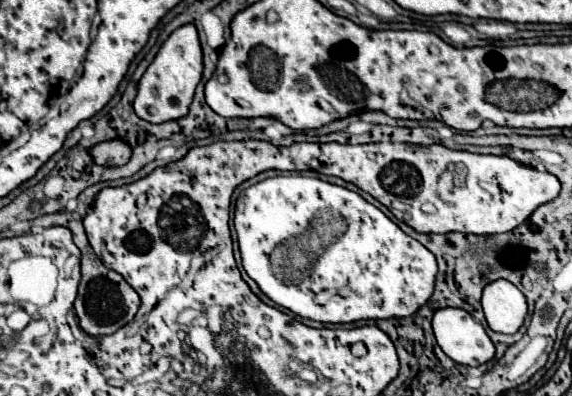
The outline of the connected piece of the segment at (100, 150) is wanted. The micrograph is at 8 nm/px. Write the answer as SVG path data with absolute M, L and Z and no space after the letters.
M109 139L109 141L101 141L101 143L93 145L93 147L89 149L89 155L91 155L93 161L95 161L97 165L101 165L101 167L107 165L107 159L111 159L113 165L121 167L121 165L125 165L125 163L129 161L132 151L126 142L119 139Z

